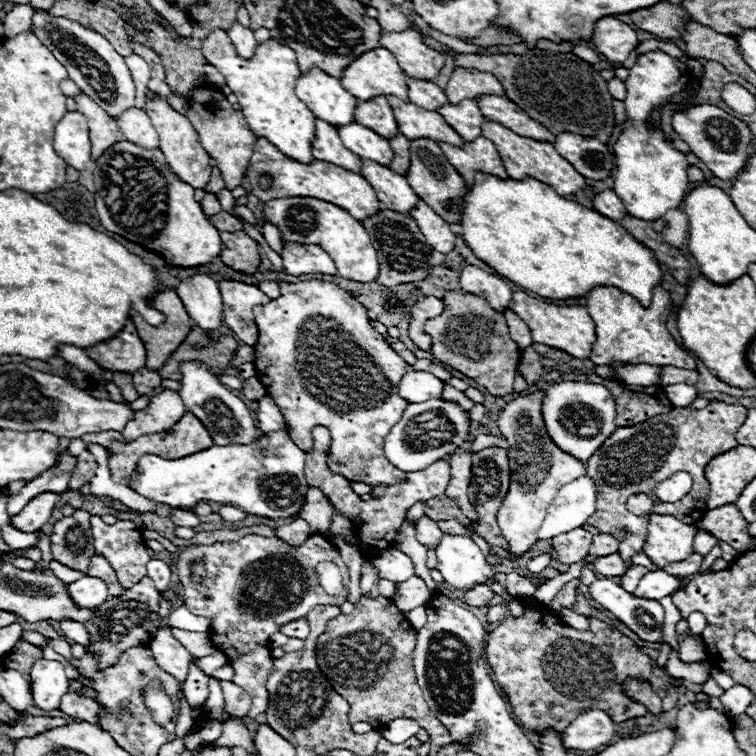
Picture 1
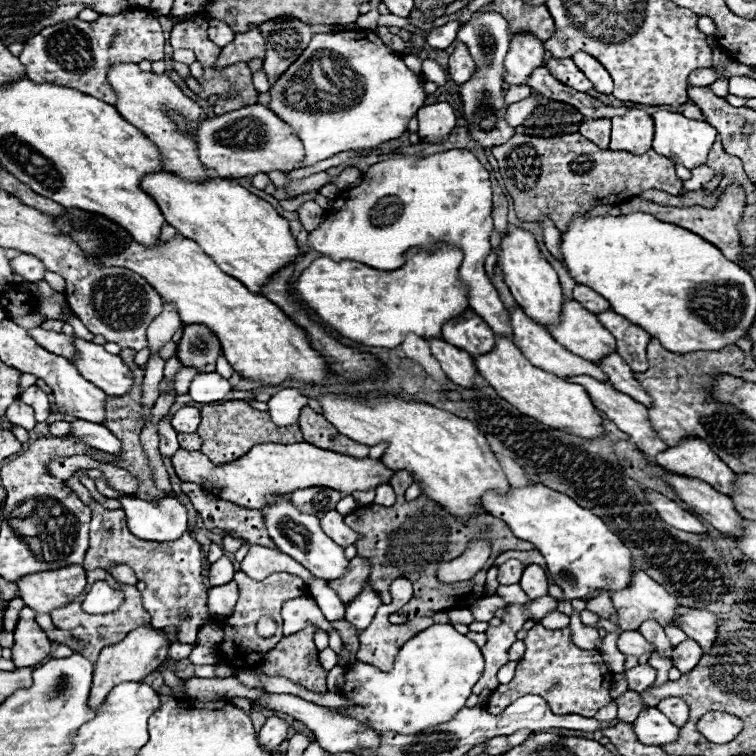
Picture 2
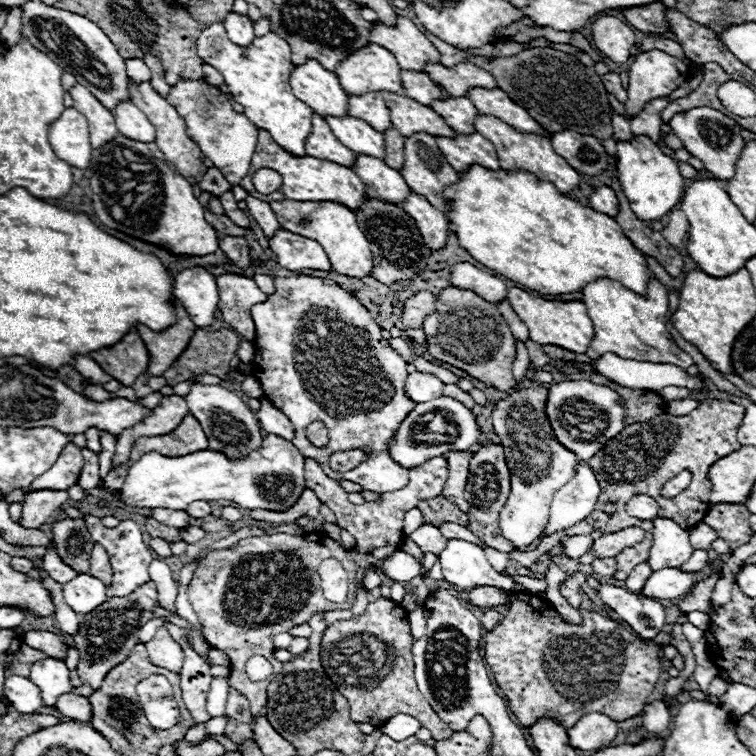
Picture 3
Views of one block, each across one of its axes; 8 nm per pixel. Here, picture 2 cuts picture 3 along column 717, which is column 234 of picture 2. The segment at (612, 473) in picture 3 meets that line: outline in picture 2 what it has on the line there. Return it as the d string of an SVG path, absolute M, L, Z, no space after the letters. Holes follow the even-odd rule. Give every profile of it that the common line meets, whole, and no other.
M228 400L224 404L210 404L202 408L202 422L198 426L198 436L202 438L202 448L200 452L210 458L212 464L222 466L238 460L244 456L250 446L264 444L264 442L302 442L302 432L298 424L294 426L276 426L268 412L260 412L248 406L244 400Z

